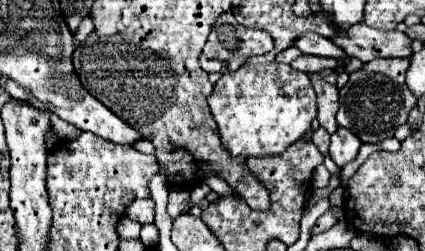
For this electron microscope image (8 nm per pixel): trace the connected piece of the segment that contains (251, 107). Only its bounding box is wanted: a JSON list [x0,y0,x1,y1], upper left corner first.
[209,61,317,157]

